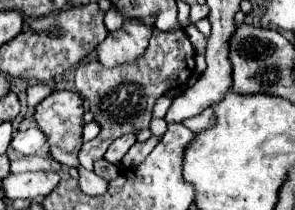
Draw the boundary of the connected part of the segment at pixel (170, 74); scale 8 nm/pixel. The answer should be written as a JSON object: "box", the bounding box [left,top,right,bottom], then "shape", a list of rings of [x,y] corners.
{"box":[74,29,196,169],"shape":[[[154,29],[148,49],[134,63],[104,67],[98,59],[90,59],[90,57],[82,59],[74,71],[76,91],[88,101],[90,111],[94,113],[94,121],[100,125],[100,135],[82,145],[80,151],[82,167],[92,169],[92,163],[102,159],[108,145],[114,139],[122,137],[124,133],[136,135],[138,131],[148,129],[156,101],[170,89],[188,83],[190,71],[194,67],[194,55],[196,51],[184,31],[164,33]]]}

